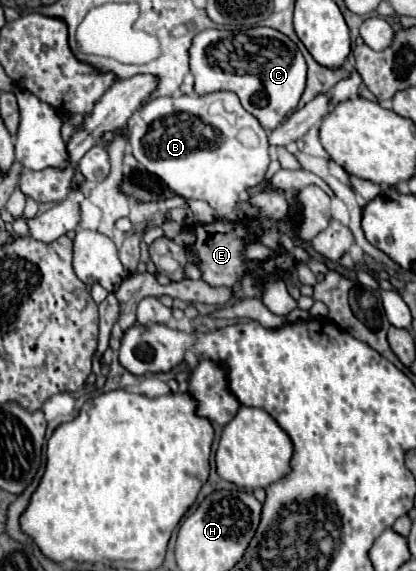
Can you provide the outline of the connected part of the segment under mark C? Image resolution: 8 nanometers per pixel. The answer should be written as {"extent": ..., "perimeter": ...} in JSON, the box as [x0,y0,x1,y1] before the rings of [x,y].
{"extent":[190,27,306,129],"perimeter":[[[252,27],[240,33],[228,33],[226,29],[206,29],[198,33],[190,47],[190,71],[196,79],[194,91],[198,95],[216,91],[236,93],[242,107],[254,115],[264,129],[276,129],[292,111],[296,111],[306,87],[306,63],[302,53],[284,33],[270,27]]]}

